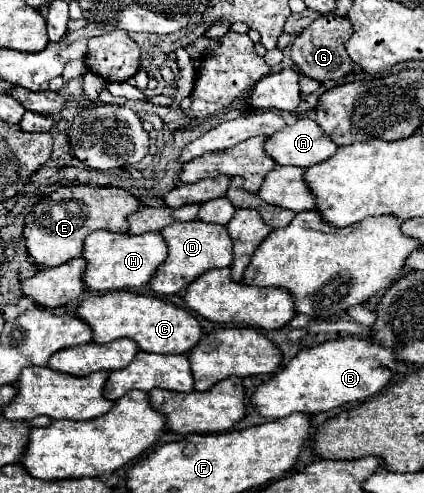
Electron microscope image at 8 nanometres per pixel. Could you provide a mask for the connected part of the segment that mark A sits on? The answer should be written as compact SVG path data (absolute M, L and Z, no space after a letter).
M300 117L276 131L268 137L264 149L278 165L296 165L304 169L330 159L338 151L336 143L324 137L320 125L308 117Z

